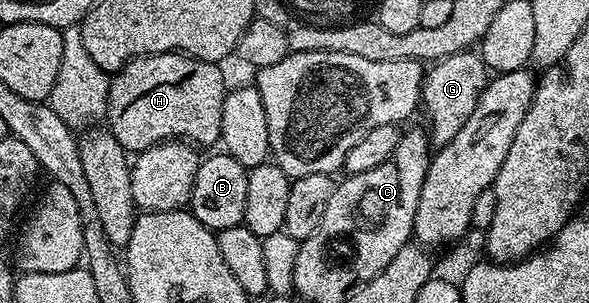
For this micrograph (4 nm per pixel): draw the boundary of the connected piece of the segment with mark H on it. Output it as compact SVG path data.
M178 52L135 56L111 77L108 86L107 131L129 154L177 138L193 145L220 144L222 102L226 85L219 63Z

